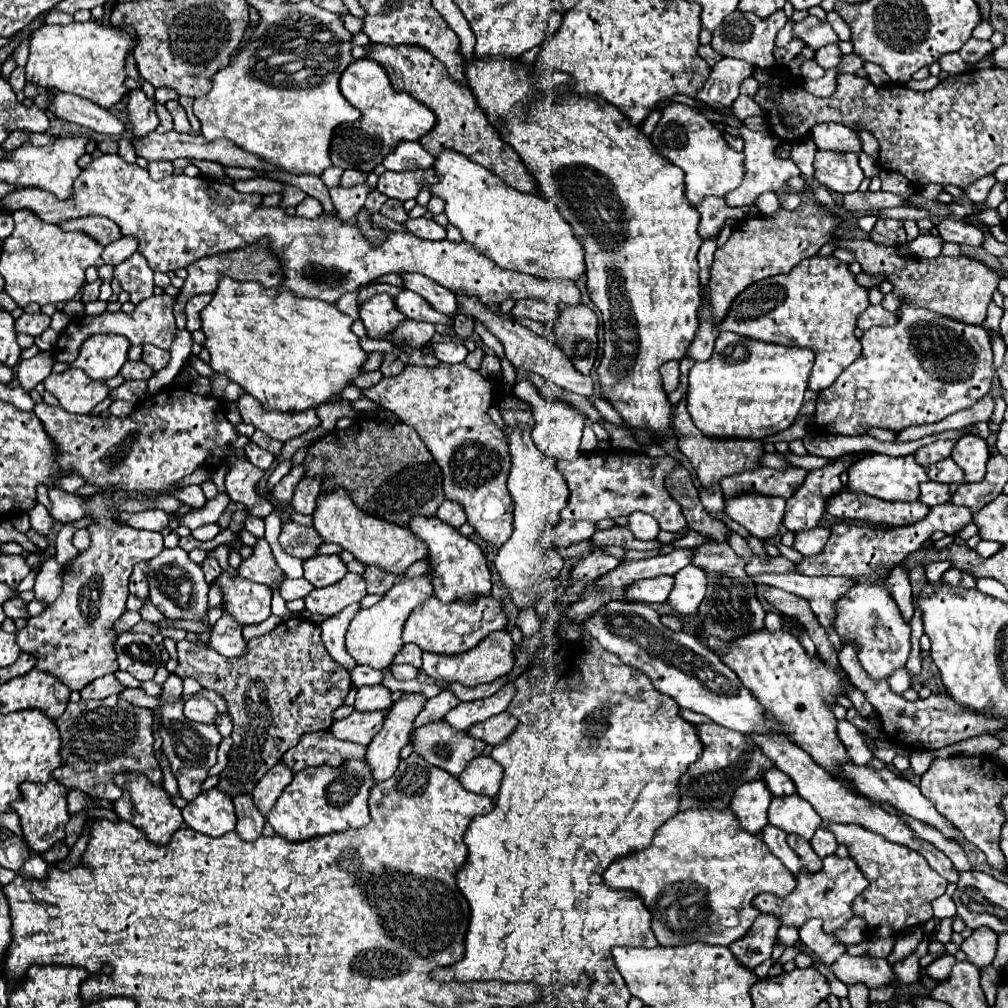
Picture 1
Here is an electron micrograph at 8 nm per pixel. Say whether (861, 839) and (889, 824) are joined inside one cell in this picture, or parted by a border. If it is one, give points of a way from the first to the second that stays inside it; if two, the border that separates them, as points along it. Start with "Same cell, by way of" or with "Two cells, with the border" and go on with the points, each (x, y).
Two cells, with the border (824, 823), (834, 822), (861, 825), (864, 829), (881, 835), (884, 839), (891, 841), (891, 843), (898, 843), (917, 853), (921, 853), (928, 863)

